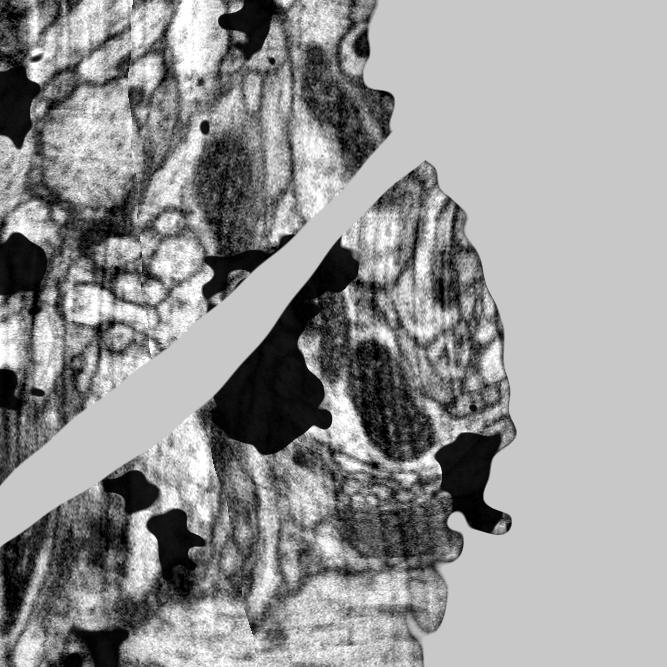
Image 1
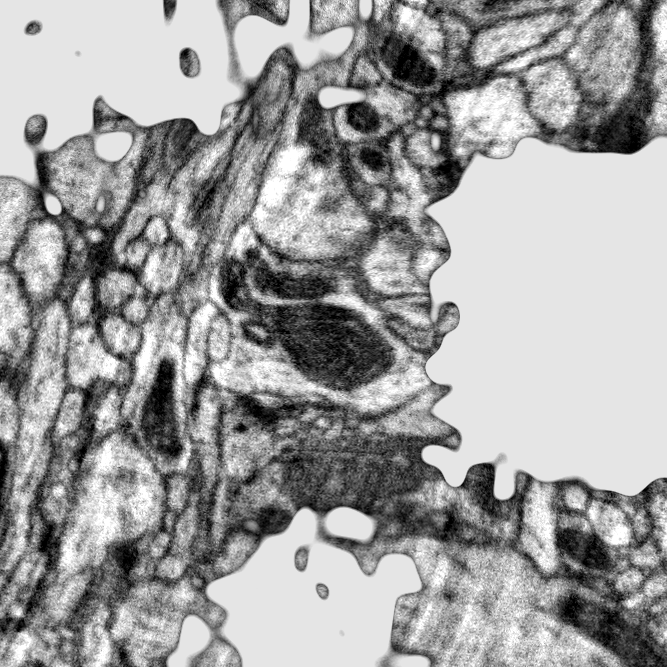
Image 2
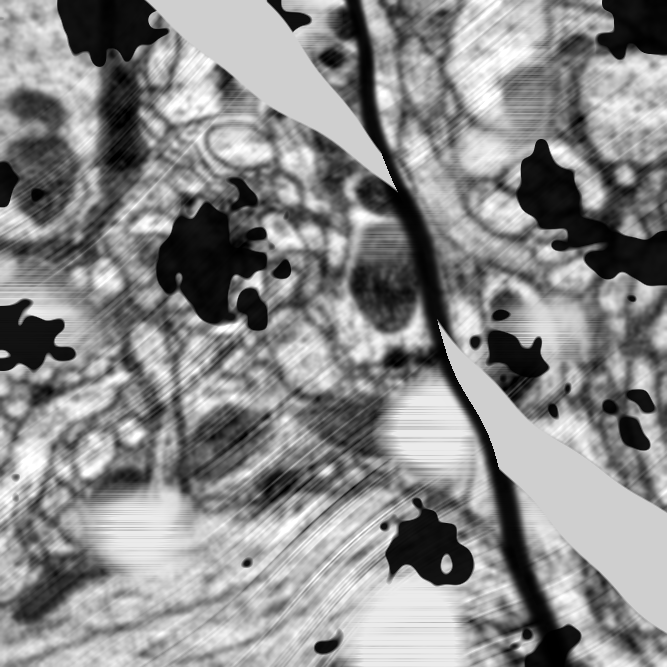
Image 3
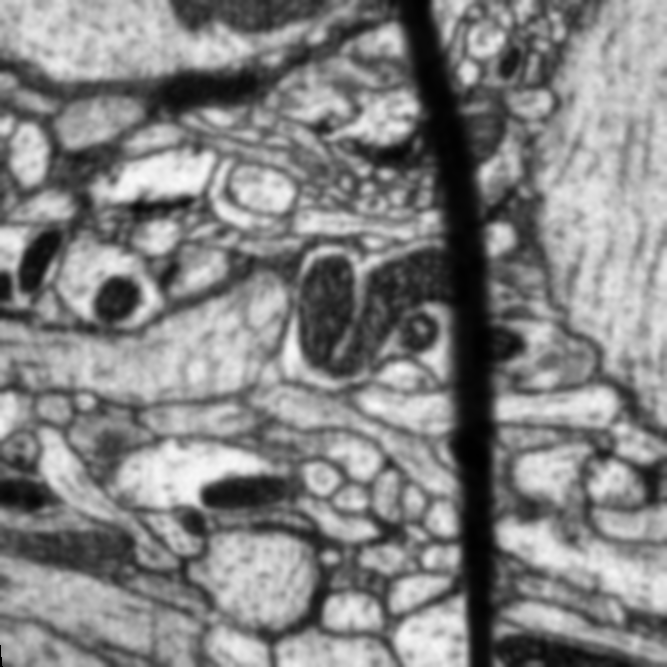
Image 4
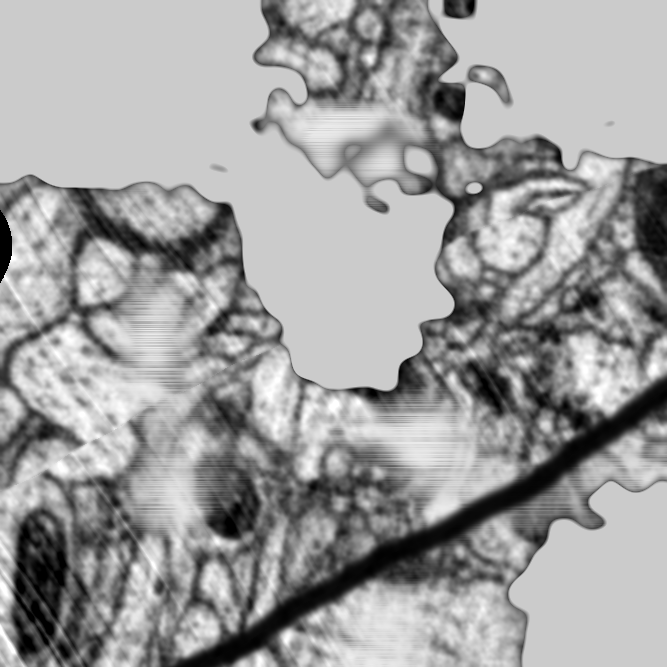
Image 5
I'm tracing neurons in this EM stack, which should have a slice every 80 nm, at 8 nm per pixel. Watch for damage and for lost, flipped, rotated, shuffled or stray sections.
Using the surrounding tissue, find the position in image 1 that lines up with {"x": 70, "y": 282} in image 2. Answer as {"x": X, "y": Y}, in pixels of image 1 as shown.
{"x": 64, "y": 254}

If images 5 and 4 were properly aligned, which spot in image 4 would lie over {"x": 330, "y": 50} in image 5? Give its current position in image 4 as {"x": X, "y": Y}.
{"x": 89, "y": 434}

